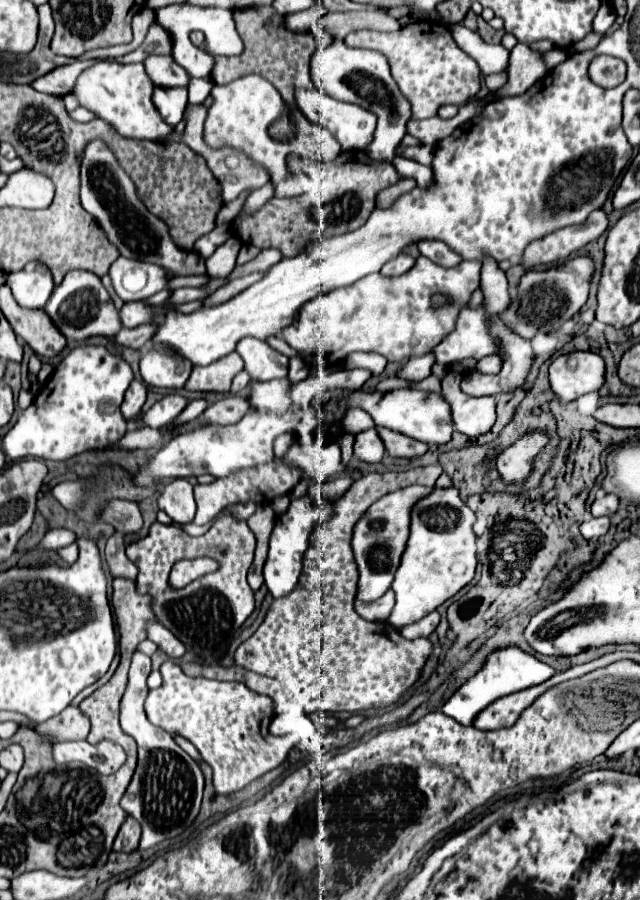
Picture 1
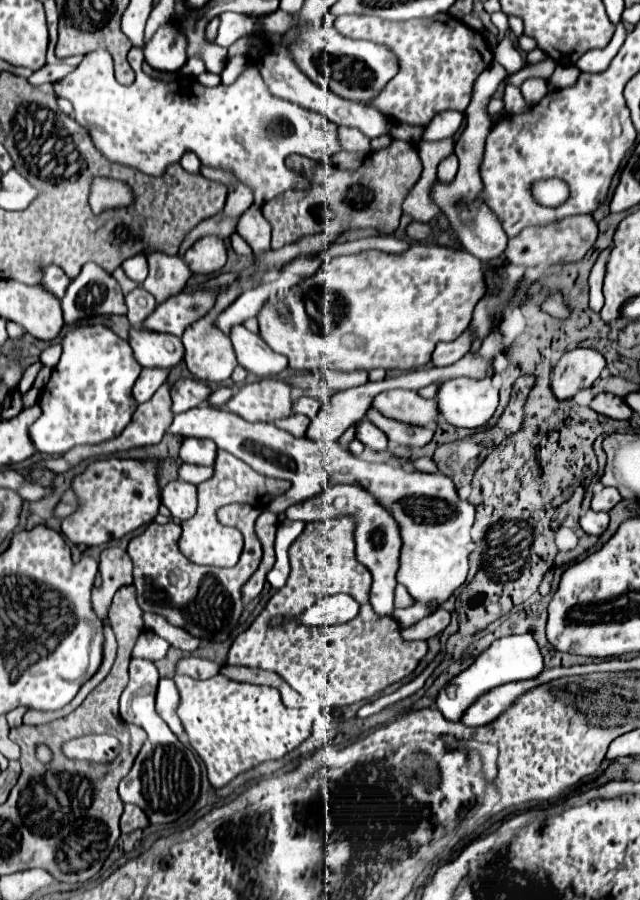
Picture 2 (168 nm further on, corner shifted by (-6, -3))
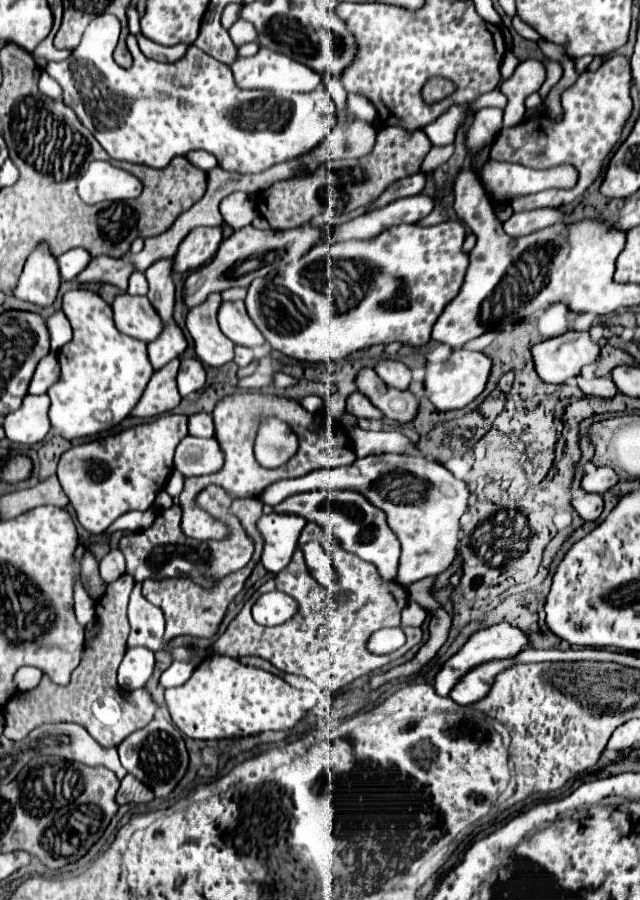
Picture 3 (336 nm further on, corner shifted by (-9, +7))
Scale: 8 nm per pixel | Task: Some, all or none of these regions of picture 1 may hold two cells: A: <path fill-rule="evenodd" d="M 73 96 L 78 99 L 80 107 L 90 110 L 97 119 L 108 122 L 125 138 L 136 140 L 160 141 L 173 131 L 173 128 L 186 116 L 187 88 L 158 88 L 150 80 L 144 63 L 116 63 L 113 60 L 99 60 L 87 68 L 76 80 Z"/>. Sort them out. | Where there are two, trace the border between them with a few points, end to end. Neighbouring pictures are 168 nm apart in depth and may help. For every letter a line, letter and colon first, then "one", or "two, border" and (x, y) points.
A: two, border (155, 87), (152, 90), (151, 101), (160, 118), (172, 129)

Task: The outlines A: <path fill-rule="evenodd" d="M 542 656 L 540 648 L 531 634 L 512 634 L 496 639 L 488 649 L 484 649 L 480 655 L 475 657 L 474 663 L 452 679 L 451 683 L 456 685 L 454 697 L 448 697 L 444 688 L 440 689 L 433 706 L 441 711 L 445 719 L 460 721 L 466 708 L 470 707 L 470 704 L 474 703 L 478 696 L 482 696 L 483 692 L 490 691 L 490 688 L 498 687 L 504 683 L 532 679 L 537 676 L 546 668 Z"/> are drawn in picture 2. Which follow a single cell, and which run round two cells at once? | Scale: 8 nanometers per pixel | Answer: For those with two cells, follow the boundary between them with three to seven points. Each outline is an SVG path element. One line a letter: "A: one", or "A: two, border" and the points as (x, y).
A: one

